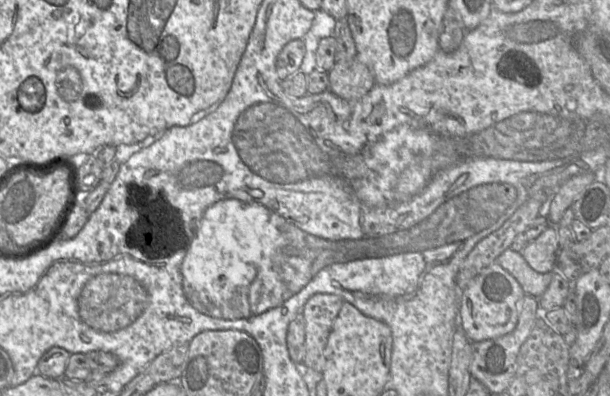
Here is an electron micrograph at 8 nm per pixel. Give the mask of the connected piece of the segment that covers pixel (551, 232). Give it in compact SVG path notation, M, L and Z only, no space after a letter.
M549 221L547 229L534 241L528 243L520 253L533 270L538 273L547 273L556 272L558 249L557 227Z

